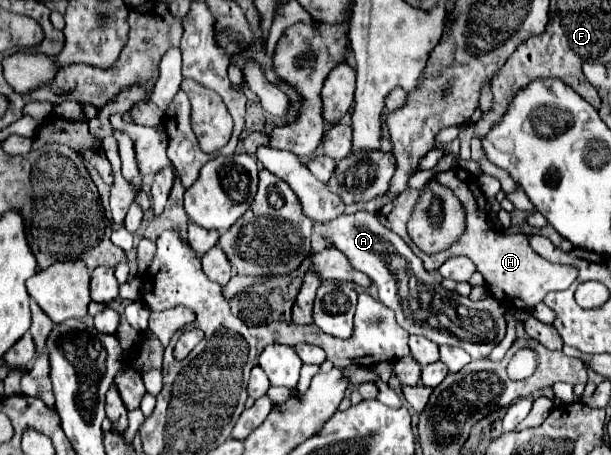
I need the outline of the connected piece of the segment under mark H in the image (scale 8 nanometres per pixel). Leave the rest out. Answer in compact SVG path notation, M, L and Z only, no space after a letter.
M454 167L446 173L434 173L432 181L438 181L440 185L448 187L462 201L462 207L464 207L464 213L466 213L466 231L462 233L458 243L450 245L446 251L426 255L408 237L406 223L414 213L418 197L426 191L426 185L422 189L406 189L404 193L400 193L398 199L392 203L394 209L386 215L386 227L392 229L394 233L398 233L412 247L412 251L424 261L424 267L428 269L428 273L436 271L450 257L456 257L456 255L470 257L474 261L476 269L484 275L486 287L492 293L492 297L498 299L504 307L514 307L514 309L524 309L524 311L528 311L536 303L540 303L546 297L546 293L568 289L574 283L578 271L574 267L568 267L568 265L552 265L550 261L546 261L544 257L534 253L534 249L530 247L526 235L502 235L500 231L490 231L488 213L484 211L486 209L486 199L484 199L484 193L478 189L478 183L476 183L472 173L466 173L466 169Z

